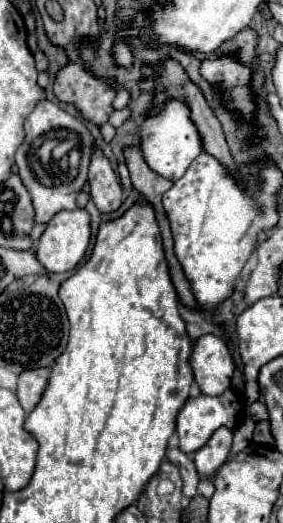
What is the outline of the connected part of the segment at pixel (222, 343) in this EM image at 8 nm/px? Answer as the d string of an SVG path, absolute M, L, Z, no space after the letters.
M206 334L194 344L190 366L202 394L208 396L224 394L230 388L230 380L236 368L226 340L214 334Z

